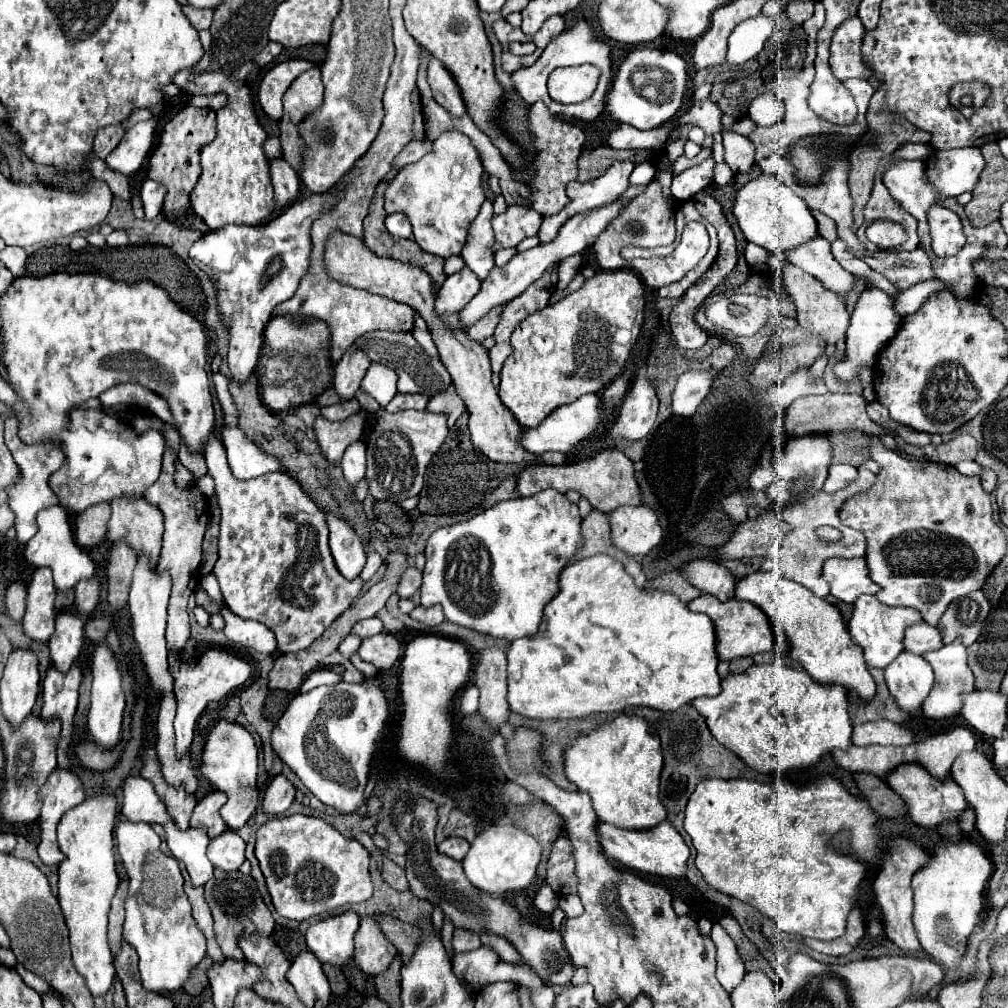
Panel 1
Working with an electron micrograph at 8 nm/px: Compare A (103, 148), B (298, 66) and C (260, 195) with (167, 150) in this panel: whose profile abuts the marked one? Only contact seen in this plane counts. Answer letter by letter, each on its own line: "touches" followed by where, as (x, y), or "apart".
A: apart
B: apart
C: touches (199, 158)

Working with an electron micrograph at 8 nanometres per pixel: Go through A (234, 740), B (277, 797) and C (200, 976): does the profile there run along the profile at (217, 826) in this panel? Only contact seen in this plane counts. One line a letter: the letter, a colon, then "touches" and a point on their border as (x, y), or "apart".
A: touches (222, 806)
B: apart
C: apart

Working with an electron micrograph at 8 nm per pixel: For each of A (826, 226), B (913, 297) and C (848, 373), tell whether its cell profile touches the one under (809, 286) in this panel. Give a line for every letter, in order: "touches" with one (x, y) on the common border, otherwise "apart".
A: apart
B: apart
C: touches (847, 327)

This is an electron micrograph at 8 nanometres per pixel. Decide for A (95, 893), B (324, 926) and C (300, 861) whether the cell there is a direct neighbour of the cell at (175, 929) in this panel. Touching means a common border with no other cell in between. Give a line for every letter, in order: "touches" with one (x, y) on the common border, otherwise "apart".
A: touches (114, 841)
B: apart
C: apart

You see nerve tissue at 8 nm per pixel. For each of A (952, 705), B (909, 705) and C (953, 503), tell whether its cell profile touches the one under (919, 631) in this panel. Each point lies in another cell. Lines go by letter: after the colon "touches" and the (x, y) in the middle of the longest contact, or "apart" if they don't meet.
A: touches (933, 649)
B: touches (913, 653)
C: touches (929, 624)

